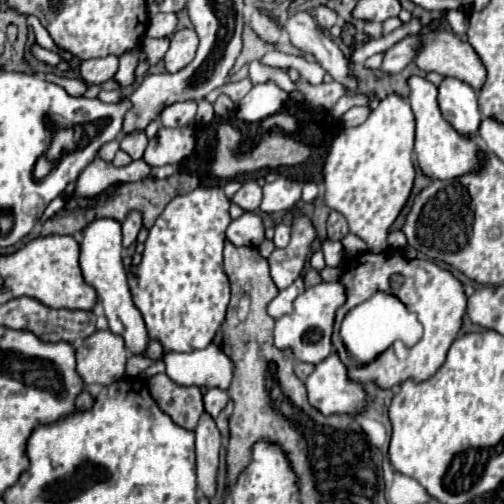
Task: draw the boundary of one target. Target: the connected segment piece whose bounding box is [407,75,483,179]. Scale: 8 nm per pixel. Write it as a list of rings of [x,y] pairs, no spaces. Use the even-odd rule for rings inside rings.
[[[409,77],[409,103],[415,113],[415,157],[421,171],[429,179],[453,179],[457,175],[465,175],[469,171],[483,167],[483,155],[477,147],[477,141],[471,137],[463,137],[449,123],[445,123],[439,107],[437,107],[437,87],[423,77]]]

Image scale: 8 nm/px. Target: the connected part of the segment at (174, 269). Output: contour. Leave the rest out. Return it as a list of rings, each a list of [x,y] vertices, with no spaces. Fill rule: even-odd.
[[[219,185],[177,195],[149,229],[141,263],[127,269],[133,303],[143,315],[149,339],[157,339],[165,353],[207,347],[225,321],[229,277],[223,271],[223,243],[231,223],[229,205]]]

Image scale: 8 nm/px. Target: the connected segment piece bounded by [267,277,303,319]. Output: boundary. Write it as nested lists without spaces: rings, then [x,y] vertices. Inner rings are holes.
[[[299,277],[293,285],[289,285],[283,291],[279,291],[279,295],[269,303],[267,313],[273,319],[279,319],[281,315],[287,315],[289,311],[293,311],[293,301],[297,299],[297,295],[301,295],[301,291],[303,291],[303,279]]]

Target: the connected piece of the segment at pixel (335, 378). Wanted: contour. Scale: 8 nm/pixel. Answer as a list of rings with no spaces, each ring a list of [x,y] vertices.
[[[335,351],[315,365],[305,381],[305,387],[309,393],[309,403],[323,415],[357,415],[365,409],[363,385],[347,377],[347,369]]]

